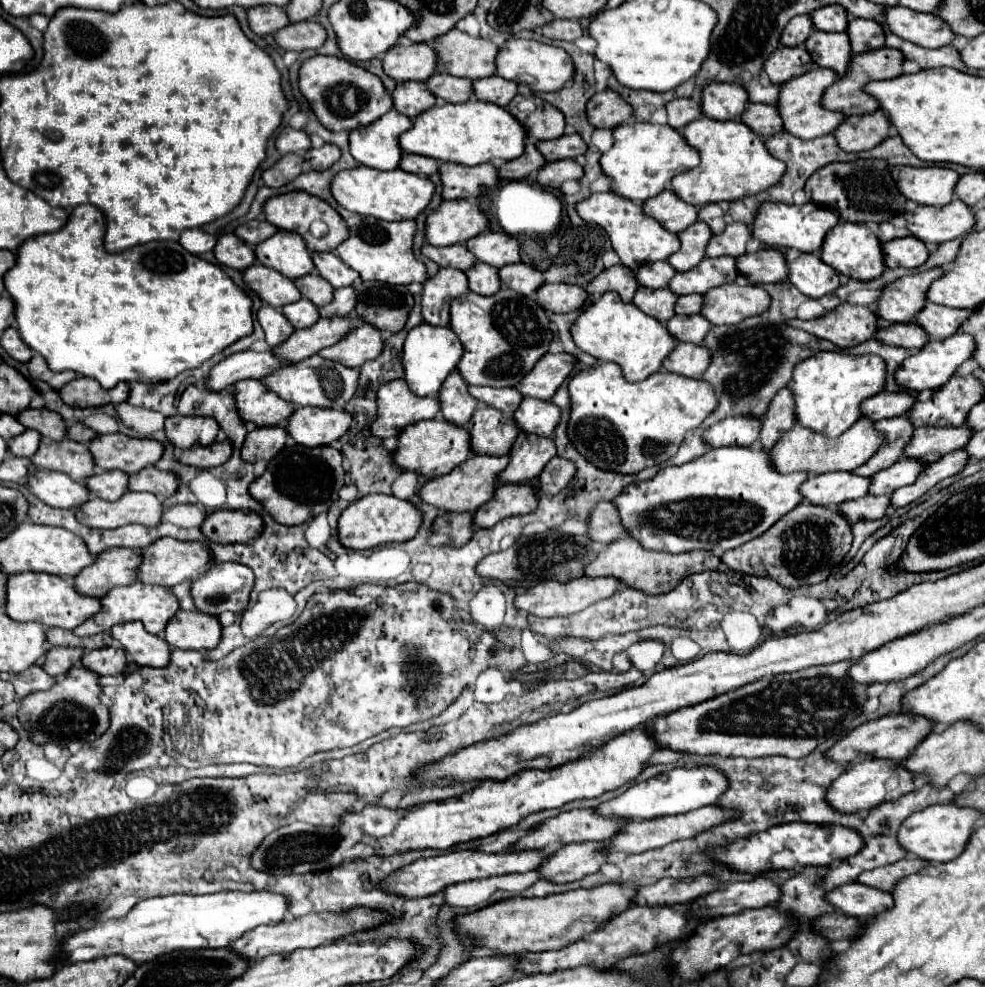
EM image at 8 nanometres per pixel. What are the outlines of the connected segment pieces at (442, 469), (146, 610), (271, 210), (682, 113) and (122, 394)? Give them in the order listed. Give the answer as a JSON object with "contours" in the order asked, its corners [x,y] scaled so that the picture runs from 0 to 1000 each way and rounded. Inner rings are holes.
{"contours":[[[[427,426],[407,436],[403,442],[403,454],[399,466],[407,476],[421,476],[434,484],[456,480],[462,472],[476,464],[476,440],[468,432],[460,432],[452,426]]],[[[137,590],[135,594],[119,594],[117,598],[111,598],[111,602],[107,602],[107,606],[103,606],[103,618],[98,622],[94,622],[94,626],[90,626],[82,634],[78,634],[74,638],[74,642],[94,644],[94,642],[101,642],[101,640],[109,640],[117,632],[133,630],[133,628],[145,630],[147,638],[153,640],[153,642],[163,642],[168,638],[172,626],[176,626],[176,622],[180,618],[182,618],[182,610],[172,600],[172,596],[151,594],[151,592],[145,592],[145,590]]],[[[293,195],[293,197],[281,197],[277,201],[273,201],[269,207],[267,207],[267,217],[269,217],[269,223],[277,229],[281,229],[283,233],[293,233],[293,235],[302,235],[306,237],[306,241],[310,243],[312,251],[314,253],[320,253],[320,255],[336,255],[340,253],[340,249],[354,237],[352,235],[352,229],[350,229],[350,223],[332,207],[328,205],[326,201],[320,201],[312,195]],[[320,223],[326,223],[332,227],[334,235],[328,239],[328,241],[320,241],[316,235],[314,235],[314,229],[316,225]]],[[[687,99],[675,105],[677,111],[677,126],[685,132],[691,132],[699,124],[712,120],[712,105],[702,99]]],[[[80,381],[74,387],[66,389],[60,395],[60,401],[72,413],[94,413],[94,411],[105,411],[105,409],[127,407],[131,401],[131,391],[127,387],[121,387],[113,395],[105,395],[98,385]]]]}

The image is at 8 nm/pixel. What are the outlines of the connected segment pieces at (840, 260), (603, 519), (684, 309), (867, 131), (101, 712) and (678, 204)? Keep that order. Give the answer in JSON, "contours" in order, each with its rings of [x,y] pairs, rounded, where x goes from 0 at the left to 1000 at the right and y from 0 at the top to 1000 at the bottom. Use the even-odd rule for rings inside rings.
{"contours":[[[[852,225],[838,239],[831,261],[838,263],[838,267],[846,270],[846,274],[850,274],[852,278],[868,282],[868,284],[886,284],[886,282],[894,280],[894,276],[898,274],[894,245],[890,243],[890,239],[878,227],[870,229],[870,227],[864,227],[864,225]]],[[[608,509],[598,521],[598,537],[596,537],[598,547],[618,551],[618,549],[626,547],[630,541],[635,541],[635,535],[630,533],[624,511]]],[[[699,298],[699,300],[689,300],[685,308],[685,318],[710,318],[714,308],[712,298]]],[[[896,111],[876,118],[860,118],[854,128],[846,134],[850,148],[858,154],[874,154],[892,148],[894,142],[901,140],[903,122]]],[[[82,673],[74,675],[66,689],[58,691],[50,699],[27,703],[17,719],[21,736],[25,736],[34,754],[68,754],[84,750],[86,754],[96,752],[111,738],[111,719],[101,711],[101,685]]],[[[675,193],[675,195],[655,203],[653,213],[655,213],[655,217],[659,217],[667,225],[671,225],[675,229],[675,233],[679,233],[679,235],[691,235],[708,223],[708,211],[702,207],[695,207],[681,193]]]]}

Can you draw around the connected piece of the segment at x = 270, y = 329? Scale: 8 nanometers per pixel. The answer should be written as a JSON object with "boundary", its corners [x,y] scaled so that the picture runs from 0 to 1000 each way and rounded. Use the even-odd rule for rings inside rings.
{"boundary":[[[265,310],[261,316],[261,324],[263,324],[263,328],[269,336],[269,344],[275,353],[287,349],[297,338],[297,330],[293,328],[293,324],[275,310]]]}

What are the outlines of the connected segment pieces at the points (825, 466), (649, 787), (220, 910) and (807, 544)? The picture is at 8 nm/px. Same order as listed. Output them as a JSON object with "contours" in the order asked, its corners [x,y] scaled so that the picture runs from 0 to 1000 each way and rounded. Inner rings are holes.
{"contours":[[[[872,424],[858,440],[852,444],[838,444],[836,440],[829,440],[821,434],[805,432],[799,440],[795,440],[789,450],[781,456],[785,474],[791,480],[801,478],[817,478],[821,482],[825,480],[838,480],[838,478],[850,478],[850,476],[868,476],[870,472],[878,470],[892,454],[892,450],[898,448],[898,442],[886,434],[886,428],[882,424]]],[[[726,776],[683,778],[679,782],[673,782],[671,786],[643,794],[630,806],[610,815],[606,819],[606,823],[614,825],[614,827],[628,827],[628,829],[639,829],[639,831],[661,831],[667,827],[691,825],[691,823],[699,823],[699,821],[708,821],[708,819],[726,815],[728,809],[736,800],[738,800],[738,788]]],[[[271,902],[259,904],[220,904],[210,908],[157,908],[139,914],[127,930],[109,932],[82,942],[64,952],[64,967],[72,975],[96,973],[103,969],[125,967],[137,977],[147,977],[163,967],[178,963],[224,960],[265,936],[281,936],[291,924],[291,910]]],[[[815,509],[785,531],[773,545],[764,545],[764,549],[758,549],[756,553],[738,557],[732,563],[732,569],[746,580],[781,584],[797,596],[813,596],[840,588],[846,575],[850,575],[862,559],[864,547],[864,531],[854,521]]]]}

